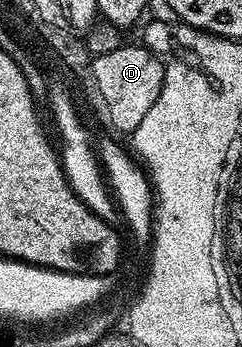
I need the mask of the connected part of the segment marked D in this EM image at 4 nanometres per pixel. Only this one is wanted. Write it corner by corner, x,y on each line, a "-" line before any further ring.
124,45
113,49
113,53
94,56
90,60
90,78
107,106
112,125
119,131
133,133
161,93
163,60
150,47

